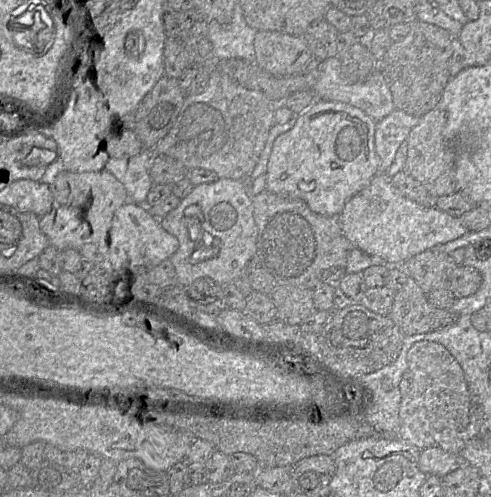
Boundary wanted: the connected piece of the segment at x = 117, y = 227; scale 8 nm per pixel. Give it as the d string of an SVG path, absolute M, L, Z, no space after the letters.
M127 201L112 218L106 246L106 264L112 271L148 273L152 268L169 259L179 248L178 239L168 233L144 204Z

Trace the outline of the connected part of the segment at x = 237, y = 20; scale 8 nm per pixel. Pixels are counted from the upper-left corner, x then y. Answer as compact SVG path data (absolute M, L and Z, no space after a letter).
M239 3L228 25L207 21L207 38L212 44L216 60L243 59L255 63L254 38L257 33L245 21Z

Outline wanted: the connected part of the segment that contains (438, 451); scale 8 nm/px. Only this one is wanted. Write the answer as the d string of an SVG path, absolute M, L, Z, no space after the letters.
M432 446L420 451L418 457L418 468L427 476L444 477L455 471L464 461L459 455L447 453L438 446Z

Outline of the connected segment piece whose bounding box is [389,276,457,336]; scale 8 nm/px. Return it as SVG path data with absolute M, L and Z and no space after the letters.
M410 276L395 293L389 316L405 336L440 330L457 319L450 309L434 307Z

